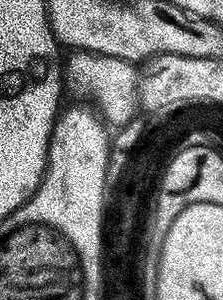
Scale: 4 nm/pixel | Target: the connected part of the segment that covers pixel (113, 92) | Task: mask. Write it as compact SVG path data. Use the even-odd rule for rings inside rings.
M76 49L72 51L68 60L64 61L64 89L69 96L73 96L79 102L89 101L100 114L100 117L113 128L120 128L126 125L130 120L135 118L139 112L139 84L140 75L136 71L138 69L128 62L128 60L121 58L112 58L109 55L99 55L96 52L87 52Z

